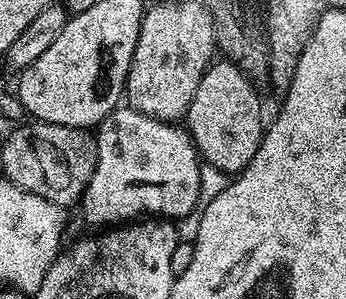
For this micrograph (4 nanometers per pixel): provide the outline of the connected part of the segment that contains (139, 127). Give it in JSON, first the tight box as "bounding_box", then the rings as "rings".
{"bounding_box":[79,105,203,225],"rings":[[[121,105],[99,124],[95,138],[97,141],[95,173],[91,173],[91,181],[79,200],[79,208],[81,207],[87,222],[117,225],[122,221],[133,221],[145,216],[168,217],[177,221],[180,215],[192,213],[193,206],[201,195],[203,163],[197,154],[193,139],[184,126],[177,123],[162,123],[159,119],[152,119],[139,113],[133,107]]]}

